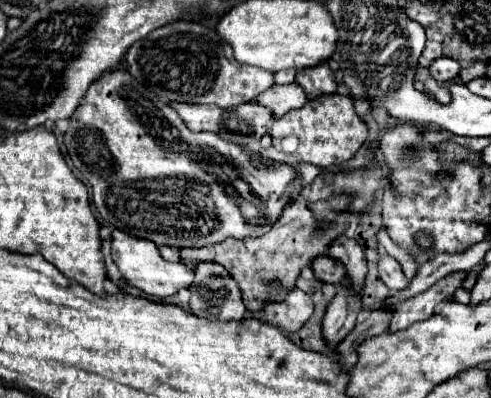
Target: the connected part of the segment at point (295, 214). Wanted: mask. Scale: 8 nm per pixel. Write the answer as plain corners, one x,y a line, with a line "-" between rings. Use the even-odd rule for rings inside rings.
299,197
297,203
293,203
285,209
281,219
271,227
271,231
267,235
257,237
257,239
243,239
243,241
227,239
219,245
209,245
209,247
203,247
203,249
181,249
181,261
191,263
191,265
197,265
197,263
203,263
203,261
213,261
213,263
223,265
233,275
233,279
237,279
247,309
257,313
257,311
263,309
263,303
267,303
267,299
279,301
279,299
283,299
283,295
287,291
295,289
295,281
297,281
301,269
305,265
309,265
315,257
325,255
329,243
333,239
337,239
343,233
343,229
349,227
349,223
357,217
359,215
355,215
351,211
341,213
339,219
337,219
339,223
317,231
317,229
313,229
315,227
313,225
315,223
313,213
307,209
305,199
-
271,281
277,281
285,291
269,291
267,285

